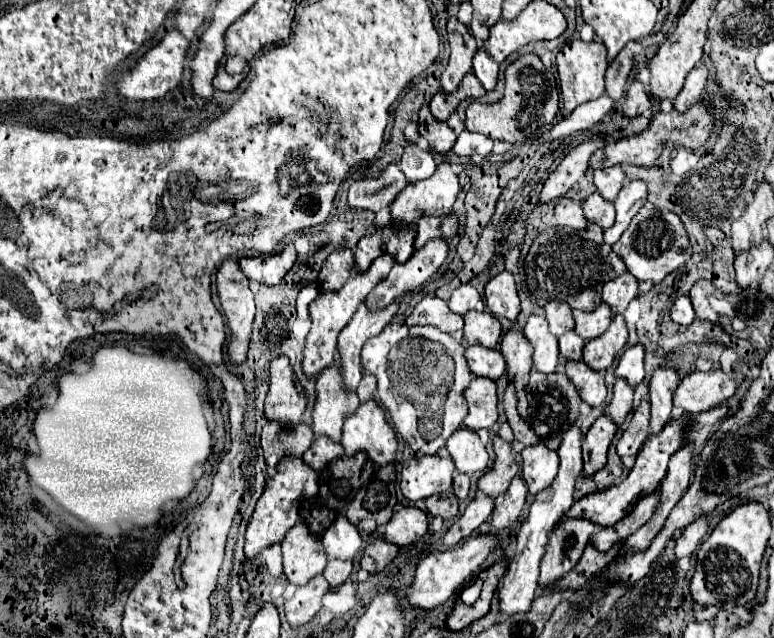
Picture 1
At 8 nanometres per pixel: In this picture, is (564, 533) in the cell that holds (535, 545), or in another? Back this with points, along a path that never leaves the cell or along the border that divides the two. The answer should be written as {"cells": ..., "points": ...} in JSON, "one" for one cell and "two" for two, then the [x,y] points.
{"cells":"two","points":[[540,590],[538,579],[540,576],[541,560],[545,555],[546,547],[551,532],[558,526],[558,523],[560,523],[561,521]]}

